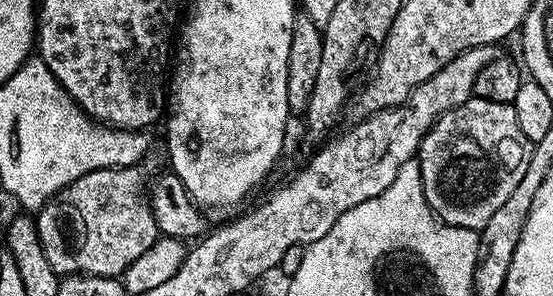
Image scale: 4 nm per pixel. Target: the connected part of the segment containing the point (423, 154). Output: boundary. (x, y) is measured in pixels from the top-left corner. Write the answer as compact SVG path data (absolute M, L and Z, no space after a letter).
M475 97L467 99L462 105L450 109L440 116L428 132L424 134L424 139L420 143L418 162L422 175L422 189L426 193L426 201L430 205L430 209L442 223L449 223L455 227L465 227L471 231L479 231L486 225L486 221L490 221L491 215L510 198L510 192L518 186L518 181L522 181L522 176L526 174L526 165L530 165L532 149L533 144L528 142L526 133L522 133L522 129L518 129L518 117L514 113L511 103L495 103Z

